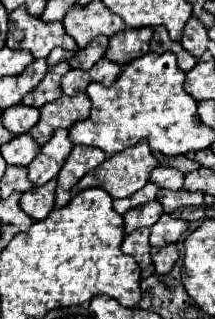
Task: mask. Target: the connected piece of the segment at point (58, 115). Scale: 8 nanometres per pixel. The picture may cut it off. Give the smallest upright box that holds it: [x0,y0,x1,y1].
[30,93,90,145]

